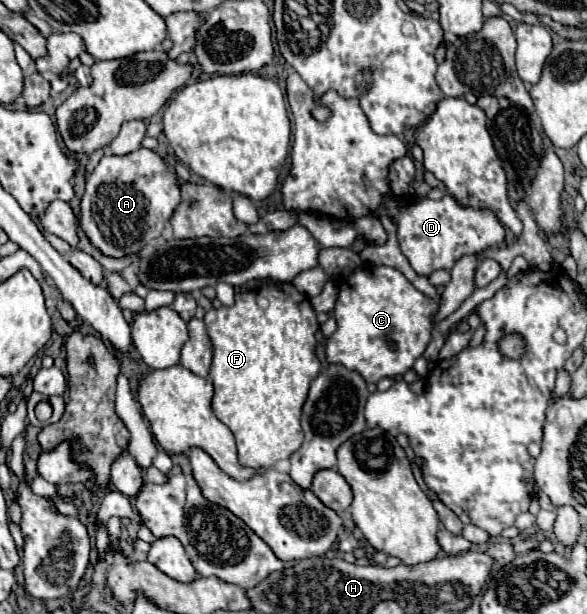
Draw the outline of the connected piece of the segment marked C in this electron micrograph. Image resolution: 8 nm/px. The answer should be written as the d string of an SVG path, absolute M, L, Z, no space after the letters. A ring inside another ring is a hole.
M368 266L372 270L358 270L340 282L340 294L334 308L334 318L338 322L336 332L328 338L326 360L336 364L346 364L346 368L354 368L362 372L366 382L378 384L384 378L396 378L406 374L416 358L420 358L432 340L432 330L436 326L434 316L438 312L438 304L418 292L412 282L396 268L388 266Z

